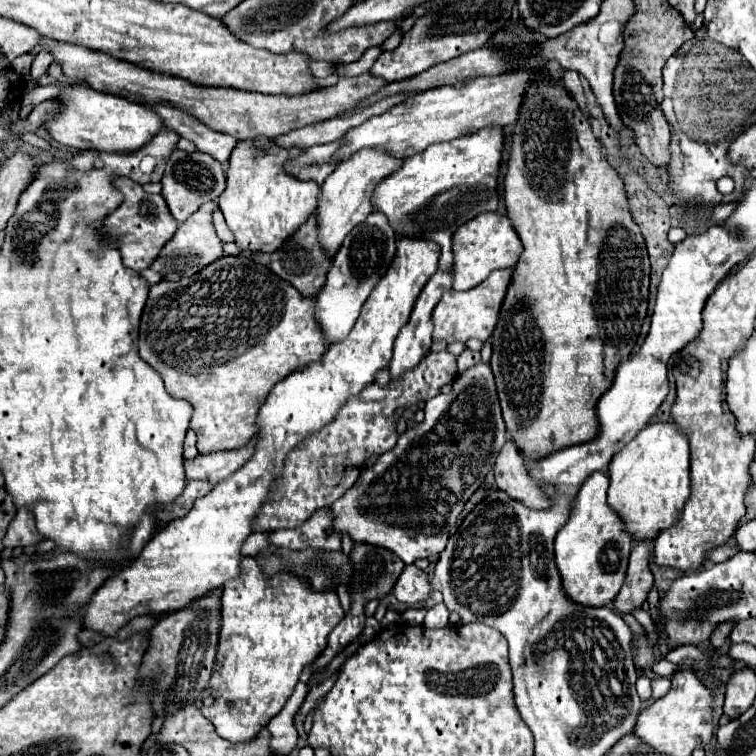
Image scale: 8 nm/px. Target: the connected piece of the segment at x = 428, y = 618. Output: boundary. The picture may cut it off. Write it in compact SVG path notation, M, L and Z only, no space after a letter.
M437 603L431 609L427 609L423 627L429 627L429 629L433 629L433 627L445 627L447 623L449 623L449 609L445 609L443 603Z

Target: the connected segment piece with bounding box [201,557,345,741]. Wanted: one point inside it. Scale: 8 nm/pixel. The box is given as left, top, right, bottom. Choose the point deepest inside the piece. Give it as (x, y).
(273, 625)

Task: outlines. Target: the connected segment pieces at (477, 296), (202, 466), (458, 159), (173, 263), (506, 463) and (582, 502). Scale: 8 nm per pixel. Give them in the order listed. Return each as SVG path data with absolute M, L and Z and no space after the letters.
M511 269L493 271L481 285L469 291L445 291L443 299L433 309L433 341L461 341L479 339L487 341L493 333L493 325L497 325L497 313L501 309L501 297L505 297L505 285L509 285Z
M253 443L237 449L237 451L217 451L207 455L197 455L193 461L185 461L187 479L203 479L209 483L217 483L229 473L237 471L253 453Z
M481 129L481 133L473 133L469 137L461 137L457 141L429 145L423 153L403 159L401 167L379 181L373 189L373 209L383 213L393 227L397 237L413 237L437 243L441 249L439 268L443 271L451 269L453 253L451 248L451 235L459 225L473 219L477 213L483 211L497 211L499 197L489 197L491 191L497 189L497 171L501 163L501 147L503 147L503 129Z
M213 201L205 203L187 221L179 223L175 235L165 243L165 247L161 249L157 259L151 263L151 269L161 273L163 281L177 281L181 277L191 277L203 265L209 265L215 261L215 257L223 255L221 239L217 237L217 233L213 229L213 221L211 221L211 211L215 211L215 209L217 209L217 205Z
M507 439L503 449L499 451L493 471L495 471L497 487L507 491L511 497L525 501L525 505L535 509L537 507L545 509L545 505L549 505L549 501L545 501L541 493L537 493L533 481L529 481L529 475L525 473L525 459L513 439Z
M591 473L575 497L571 521L565 523L555 537L555 563L561 573L565 593L583 605L603 607L615 599L625 581L631 553L633 537L625 529L621 515L607 503L607 487L609 477L605 473Z

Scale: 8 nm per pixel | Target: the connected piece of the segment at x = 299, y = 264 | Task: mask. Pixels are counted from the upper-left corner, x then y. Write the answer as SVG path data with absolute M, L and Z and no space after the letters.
M313 217L289 241L285 241L277 253L253 253L253 261L269 267L275 275L289 281L301 293L301 297L317 295L317 289L321 289L321 283L325 283L325 273L331 265L331 261L325 261L325 253L321 253L321 247L317 245L317 221L313 221Z

